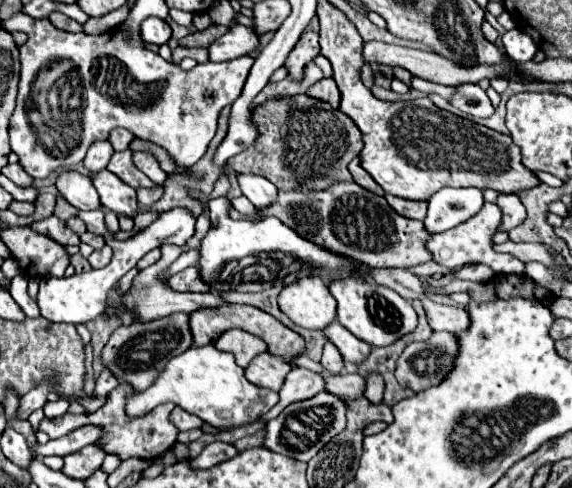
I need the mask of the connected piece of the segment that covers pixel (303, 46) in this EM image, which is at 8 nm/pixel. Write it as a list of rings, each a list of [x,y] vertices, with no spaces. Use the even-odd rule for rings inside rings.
[[[305,32],[305,34],[301,34],[299,42],[295,44],[295,48],[291,50],[289,58],[285,60],[285,68],[287,68],[289,80],[301,82],[305,66],[311,60],[315,60],[317,56],[319,56],[319,34],[317,32]]]

